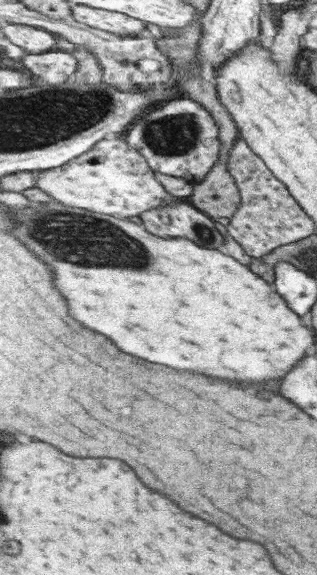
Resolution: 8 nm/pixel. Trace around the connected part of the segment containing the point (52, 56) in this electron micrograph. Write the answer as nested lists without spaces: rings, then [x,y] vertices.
[[[58,49],[41,53],[41,55],[27,55],[23,59],[25,59],[25,67],[31,69],[31,73],[43,77],[47,85],[63,85],[63,83],[74,80],[79,67],[74,53]]]

